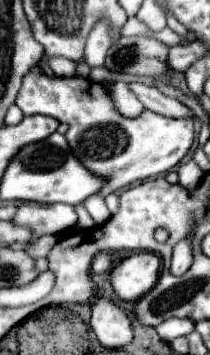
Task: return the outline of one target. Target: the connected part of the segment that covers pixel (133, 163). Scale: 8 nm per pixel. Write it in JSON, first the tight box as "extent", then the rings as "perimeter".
{"extent":[16,67,194,195],"perimeter":[[[38,67],[24,77],[16,105],[24,115],[50,115],[60,123],[68,123],[66,141],[80,163],[104,179],[104,187],[98,191],[102,195],[170,171],[194,141],[190,117],[174,119],[144,109],[136,119],[124,119],[114,109],[104,85],[80,77],[46,77]]]}

